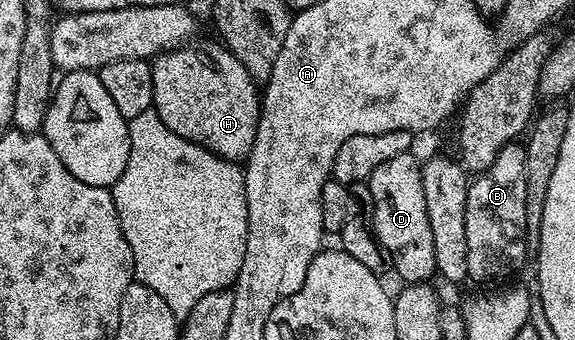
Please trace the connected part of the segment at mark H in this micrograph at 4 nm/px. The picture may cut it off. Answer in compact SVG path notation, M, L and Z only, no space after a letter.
M216 40L199 42L197 41L195 45L178 46L151 59L150 65L154 76L152 105L156 115L162 120L162 124L166 124L166 128L170 128L170 132L214 152L219 158L239 163L247 159L249 152L252 151L254 136L258 132L262 94L257 83L253 82L246 68L228 51L227 46Z

